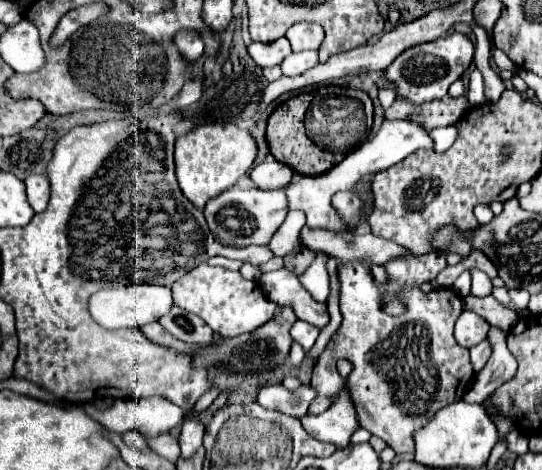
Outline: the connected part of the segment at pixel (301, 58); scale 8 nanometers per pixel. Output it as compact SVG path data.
M308 50L308 52L292 52L284 62L282 62L282 72L286 76L298 76L318 64L318 52Z

